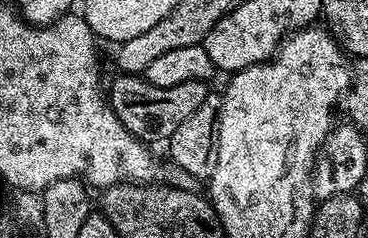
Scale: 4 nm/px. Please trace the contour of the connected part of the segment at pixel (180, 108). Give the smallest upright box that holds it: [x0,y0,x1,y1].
[109,75,209,143]

